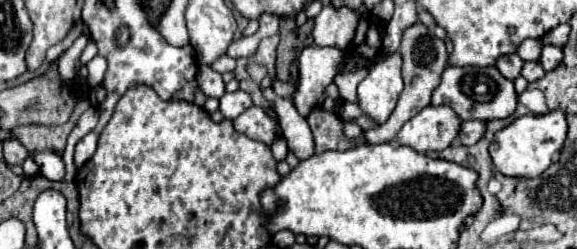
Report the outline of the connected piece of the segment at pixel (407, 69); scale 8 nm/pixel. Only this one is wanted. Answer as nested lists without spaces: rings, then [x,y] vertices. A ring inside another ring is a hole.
[[[421,22],[409,26],[403,34],[403,42],[399,46],[399,54],[403,58],[403,68],[401,68],[401,76],[403,76],[403,94],[393,110],[393,114],[389,116],[389,120],[369,132],[365,132],[365,138],[369,144],[381,144],[381,142],[389,142],[393,136],[397,136],[397,132],[401,130],[401,126],[411,120],[419,110],[421,110],[421,102],[429,102],[429,82],[441,82],[441,72],[447,66],[447,50],[445,50],[445,42],[435,38],[427,26],[423,26]]]

